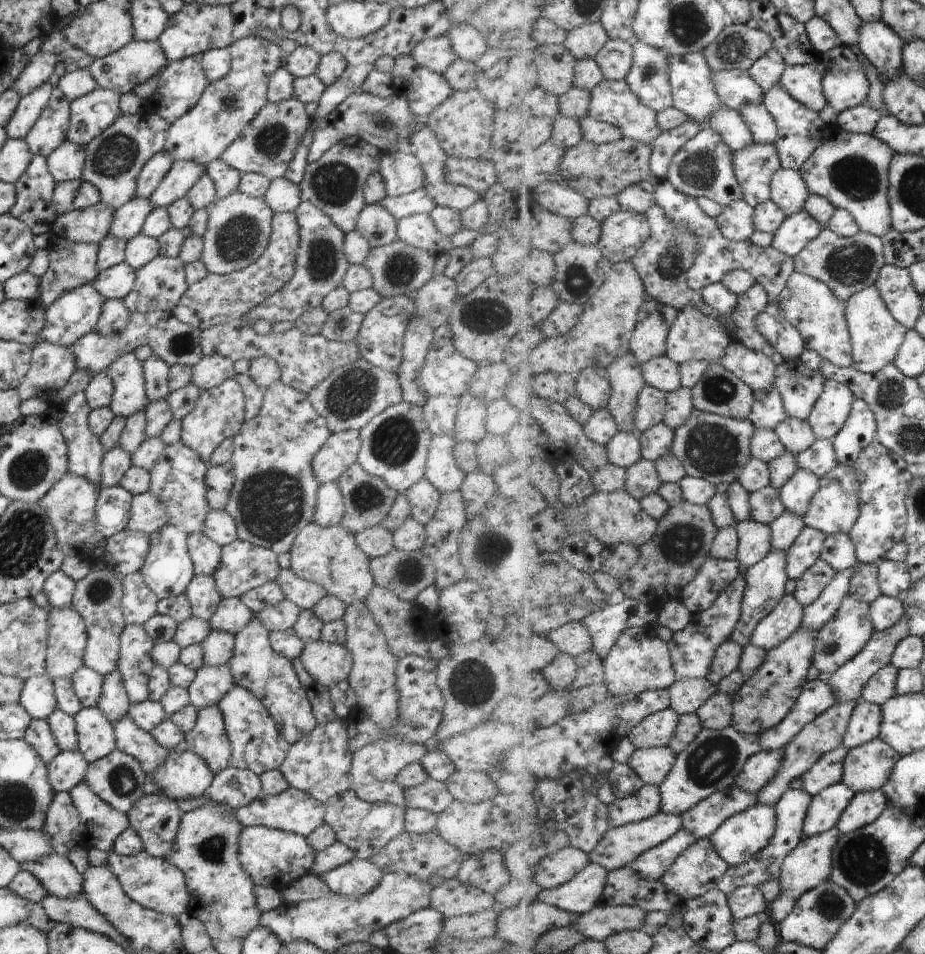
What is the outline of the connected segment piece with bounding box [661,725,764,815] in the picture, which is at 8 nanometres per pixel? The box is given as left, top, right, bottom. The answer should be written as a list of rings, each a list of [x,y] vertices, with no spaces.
[[[732,725],[725,729],[704,729],[701,736],[679,754],[668,778],[661,785],[663,812],[683,815],[710,796],[737,784],[749,760],[764,751],[759,734],[746,734]]]

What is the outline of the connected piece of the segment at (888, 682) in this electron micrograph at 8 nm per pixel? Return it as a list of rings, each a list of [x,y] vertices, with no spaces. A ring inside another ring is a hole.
[[[894,664],[880,670],[866,686],[863,700],[884,706],[897,695],[900,674],[901,669]]]

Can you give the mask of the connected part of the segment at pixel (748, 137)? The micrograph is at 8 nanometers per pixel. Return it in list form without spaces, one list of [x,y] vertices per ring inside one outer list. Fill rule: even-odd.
[[[724,106],[718,114],[712,116],[710,127],[725,136],[725,141],[734,152],[742,152],[754,144],[755,136],[742,113],[730,106]]]

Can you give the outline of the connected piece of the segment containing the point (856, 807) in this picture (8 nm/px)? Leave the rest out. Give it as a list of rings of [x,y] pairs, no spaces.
[[[885,790],[857,793],[852,805],[846,809],[839,822],[843,834],[850,834],[869,824],[874,824],[889,809],[889,798]]]

